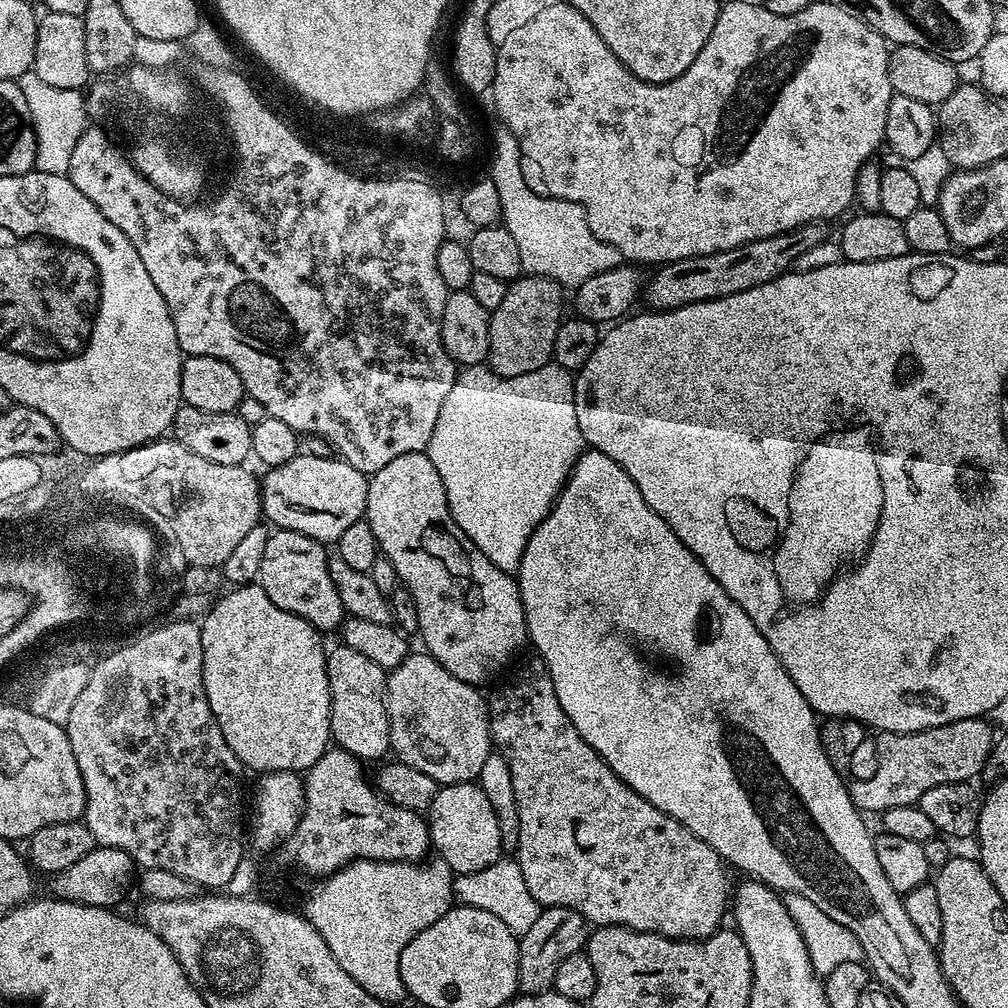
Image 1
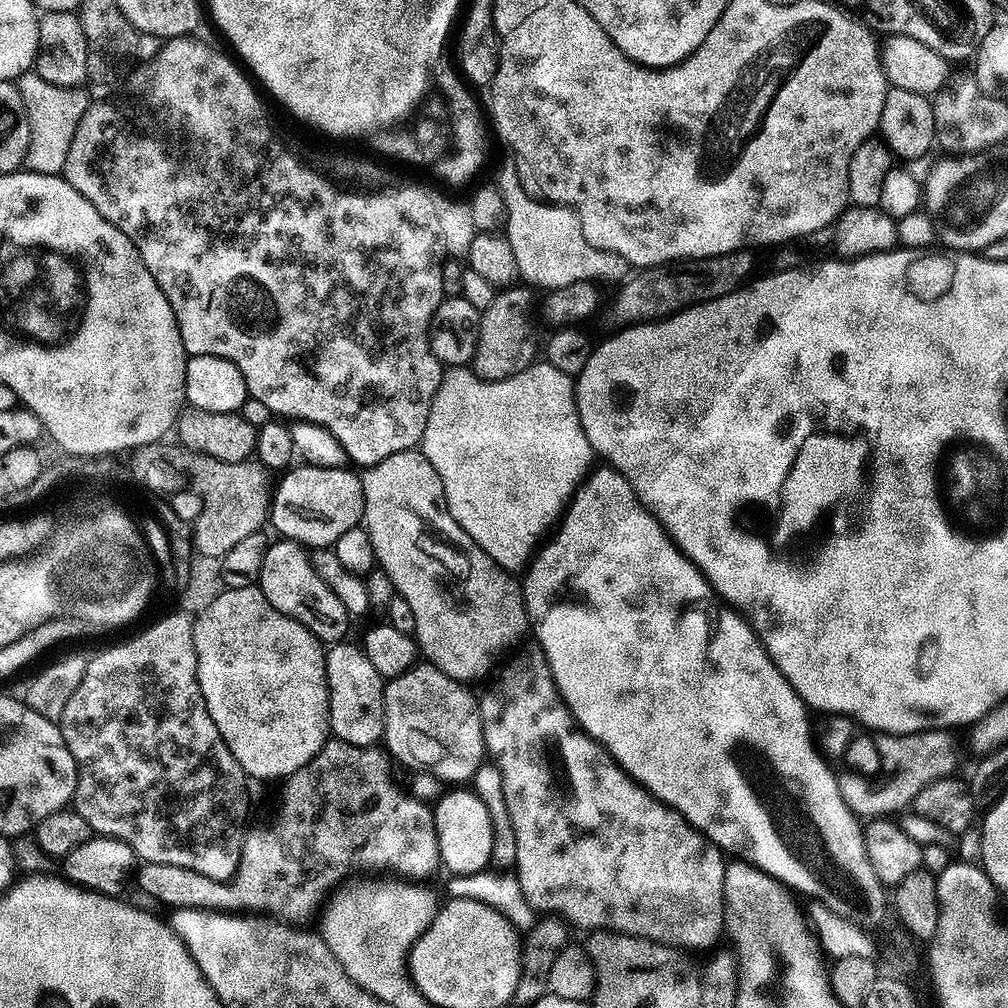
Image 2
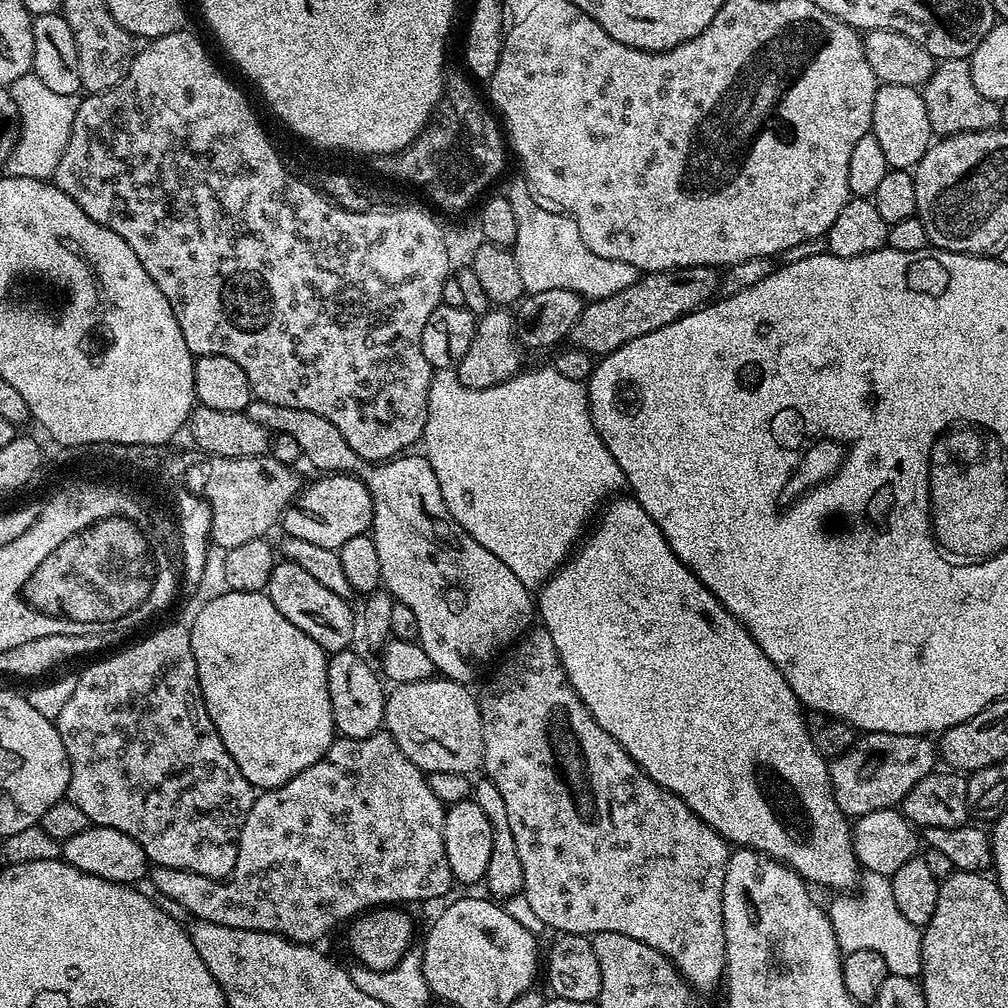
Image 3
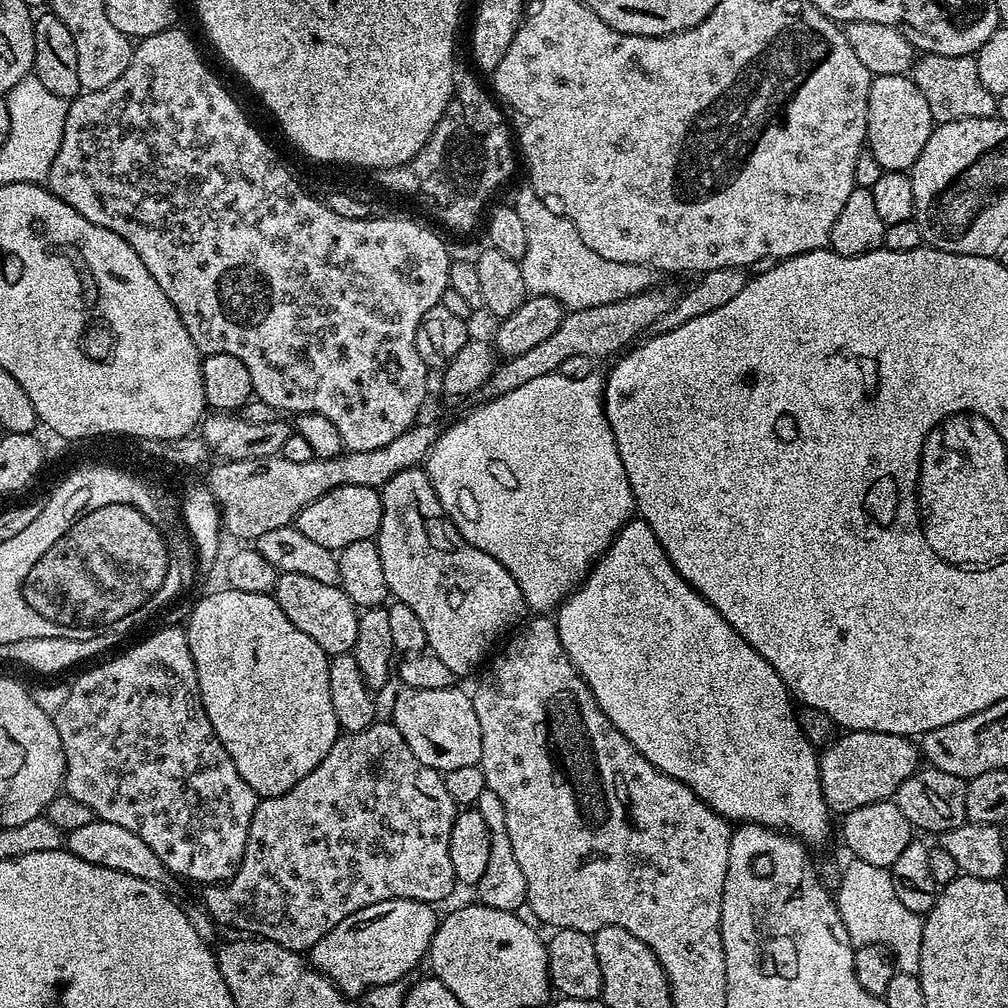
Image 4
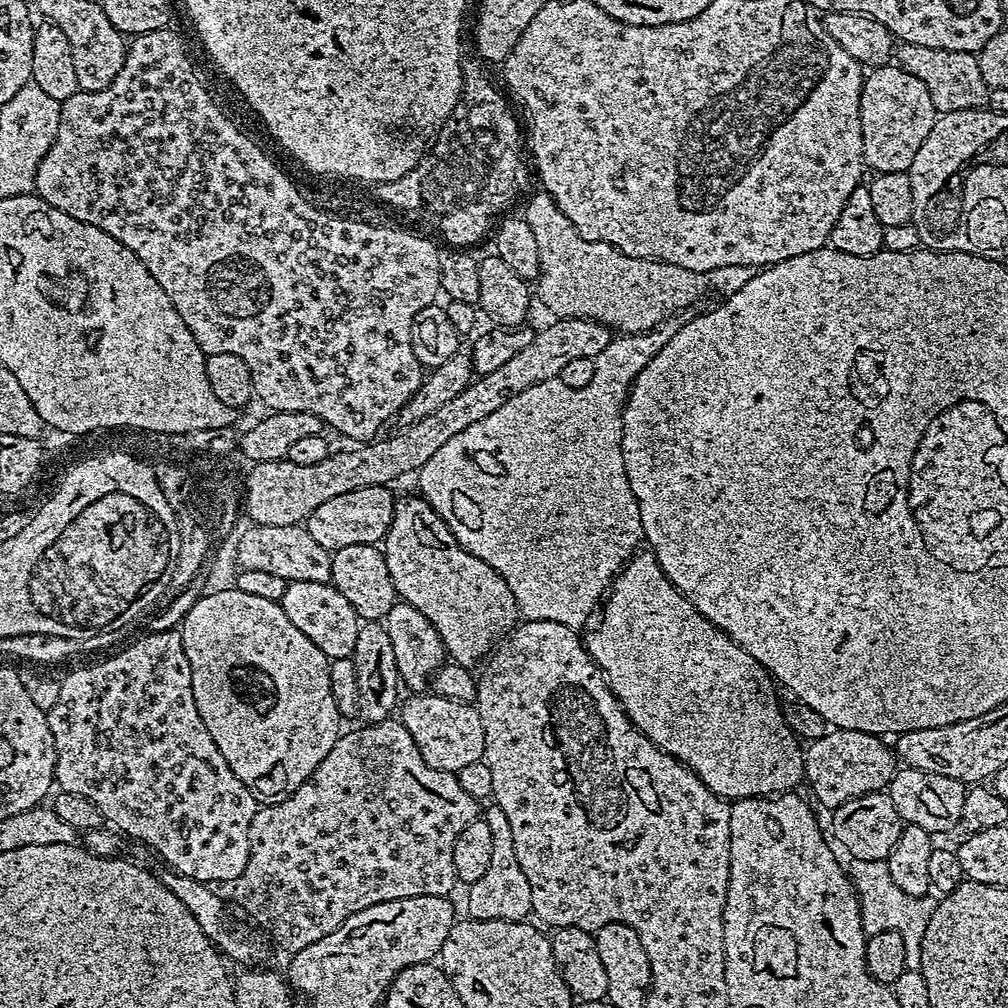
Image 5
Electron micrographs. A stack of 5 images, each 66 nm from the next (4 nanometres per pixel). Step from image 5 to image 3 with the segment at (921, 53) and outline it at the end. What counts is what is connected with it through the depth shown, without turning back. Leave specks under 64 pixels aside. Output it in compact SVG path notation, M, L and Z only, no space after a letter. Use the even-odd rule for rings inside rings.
M966 58L942 60L922 85L922 95L926 102L926 114L930 114L933 133L943 138L959 132L990 129L1000 124L1001 110L997 101L984 97L975 88L970 73L971 61Z

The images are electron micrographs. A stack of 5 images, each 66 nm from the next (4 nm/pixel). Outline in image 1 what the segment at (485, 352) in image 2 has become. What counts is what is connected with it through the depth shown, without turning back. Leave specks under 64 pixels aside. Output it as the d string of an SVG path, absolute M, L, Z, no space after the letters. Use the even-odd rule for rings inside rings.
M524 274L518 282L509 287L508 293L498 302L498 306L491 309L488 318L488 352L486 364L495 375L521 376L543 368L552 360L554 350L554 334L558 334L558 326L562 323L560 316L560 299L564 296L565 289L557 280L548 280L545 276Z

